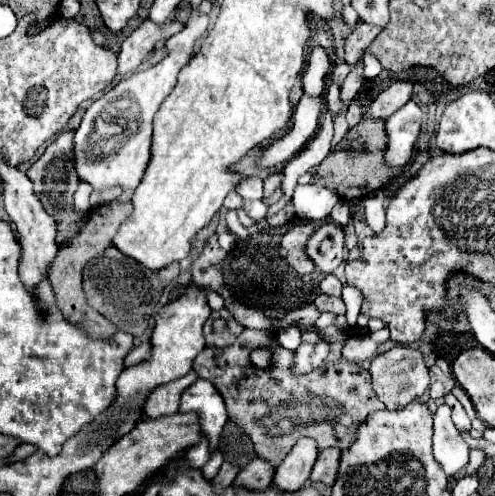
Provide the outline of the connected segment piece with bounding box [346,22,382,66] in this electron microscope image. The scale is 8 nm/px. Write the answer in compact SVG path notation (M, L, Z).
M358 24L358 28L348 36L346 40L346 62L352 66L360 60L360 56L364 54L364 50L374 42L374 38L382 32L380 26L374 24Z

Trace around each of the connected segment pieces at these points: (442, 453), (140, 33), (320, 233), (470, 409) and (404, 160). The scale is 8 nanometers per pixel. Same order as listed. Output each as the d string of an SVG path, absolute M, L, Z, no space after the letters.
M440 404L434 412L434 458L442 466L448 478L452 478L460 468L468 464L468 444L456 430L450 408Z
M146 20L142 26L138 26L122 44L122 50L118 54L118 76L132 74L142 66L142 62L148 58L148 54L156 48L156 42L168 40L176 32L180 32L184 26L180 22L170 22L156 26L154 22Z
M328 222L322 224L308 240L306 244L306 254L312 258L312 262L324 272L330 274L342 264L342 250L344 246L340 244L340 238L344 238L342 226Z
M456 384L454 388L452 388L452 394L460 400L460 404L464 406L464 410L466 410L466 414L468 414L468 418L470 420L474 420L474 416L476 416L476 412L474 412L474 406L472 406L472 402L470 402L470 396Z
M408 100L398 112L386 120L388 154L384 156L390 166L404 166L412 160L414 142L420 134L422 110L414 100Z

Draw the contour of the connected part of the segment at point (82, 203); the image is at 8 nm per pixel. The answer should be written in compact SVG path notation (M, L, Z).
M80 182L80 188L78 188L76 196L74 196L74 200L76 200L76 210L80 210L80 212L86 212L86 210L90 208L90 204L88 204L88 198L90 198L90 194L92 194L92 188L90 188L88 184Z

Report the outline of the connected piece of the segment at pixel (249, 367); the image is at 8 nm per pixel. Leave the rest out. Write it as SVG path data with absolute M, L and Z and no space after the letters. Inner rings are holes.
M244 328L234 344L226 348L204 348L194 360L198 378L210 380L222 394L228 420L244 430L254 442L256 454L272 466L278 466L302 436L316 440L318 450L330 446L346 450L354 442L356 430L368 414L382 410L380 400L376 400L370 388L368 370L360 364L326 362L310 374L294 376L290 374L290 360L290 350L272 346L264 330L250 328ZM260 344L272 348L272 368L268 372L260 372L260 368L250 362L250 352L260 348Z

